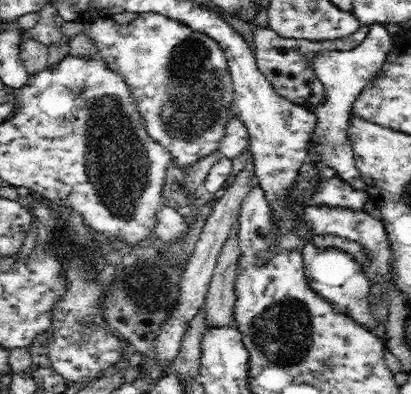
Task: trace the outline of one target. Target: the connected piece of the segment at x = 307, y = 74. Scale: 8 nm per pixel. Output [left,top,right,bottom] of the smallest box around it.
[252,22,368,110]

